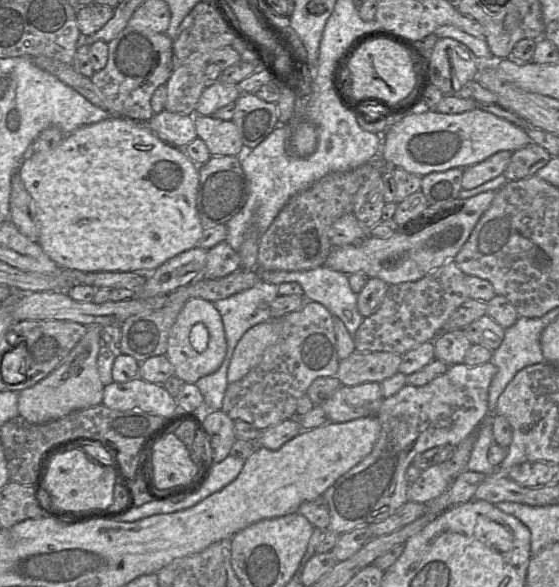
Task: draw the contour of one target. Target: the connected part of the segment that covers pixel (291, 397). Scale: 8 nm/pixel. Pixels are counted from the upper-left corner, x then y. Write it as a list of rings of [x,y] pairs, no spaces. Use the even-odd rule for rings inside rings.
[[[305,299],[305,305],[302,307],[302,309],[288,313],[283,317],[273,319],[279,319],[280,321],[280,335],[277,341],[265,349],[260,361],[243,378],[227,385],[221,408],[221,410],[226,413],[231,419],[241,419],[255,426],[259,430],[276,425],[286,419],[295,417],[298,400],[304,394],[306,394],[306,391],[311,383],[318,377],[336,377],[340,362],[337,355],[337,340],[334,330],[334,316],[322,304],[316,301]]]

